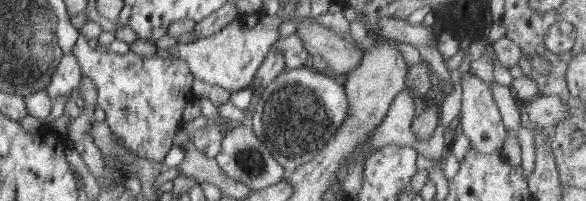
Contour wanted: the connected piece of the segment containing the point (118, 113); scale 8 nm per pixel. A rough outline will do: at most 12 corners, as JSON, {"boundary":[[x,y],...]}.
{"boundary":[[72,54],[96,84],[111,132],[164,161],[184,107],[197,101],[172,56]]}

